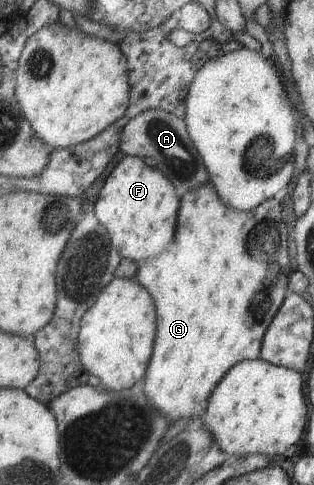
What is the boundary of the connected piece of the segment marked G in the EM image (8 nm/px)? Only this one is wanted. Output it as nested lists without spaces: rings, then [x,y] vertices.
[[[207,181],[198,185],[195,189],[185,192],[185,195],[180,197],[180,208],[178,211],[177,231],[173,237],[173,243],[169,247],[169,251],[165,251],[163,255],[155,257],[155,259],[141,260],[138,265],[138,270],[135,279],[141,286],[149,290],[149,293],[155,299],[156,316],[157,316],[157,331],[154,345],[154,352],[146,371],[146,377],[143,379],[143,389],[151,406],[155,410],[159,410],[173,425],[178,419],[184,418],[192,421],[193,417],[201,417],[208,406],[210,393],[216,388],[217,383],[221,378],[235,365],[243,360],[254,360],[259,358],[263,336],[279,311],[283,300],[289,292],[288,285],[290,280],[290,262],[293,249],[287,249],[287,245],[283,245],[281,239],[285,239],[285,235],[291,235],[290,231],[285,231],[287,227],[286,219],[283,219],[284,207],[281,203],[281,196],[266,199],[252,210],[243,211],[235,209],[227,205],[217,193],[215,186]]]

